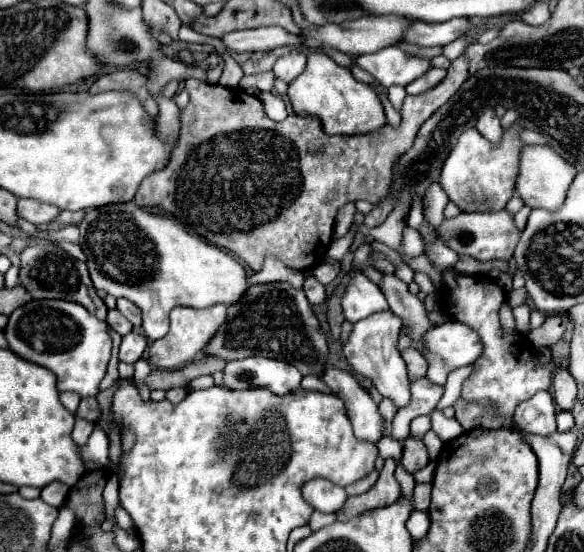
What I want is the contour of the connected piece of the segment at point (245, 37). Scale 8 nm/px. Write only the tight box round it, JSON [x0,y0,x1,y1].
[221,27,301,53]

